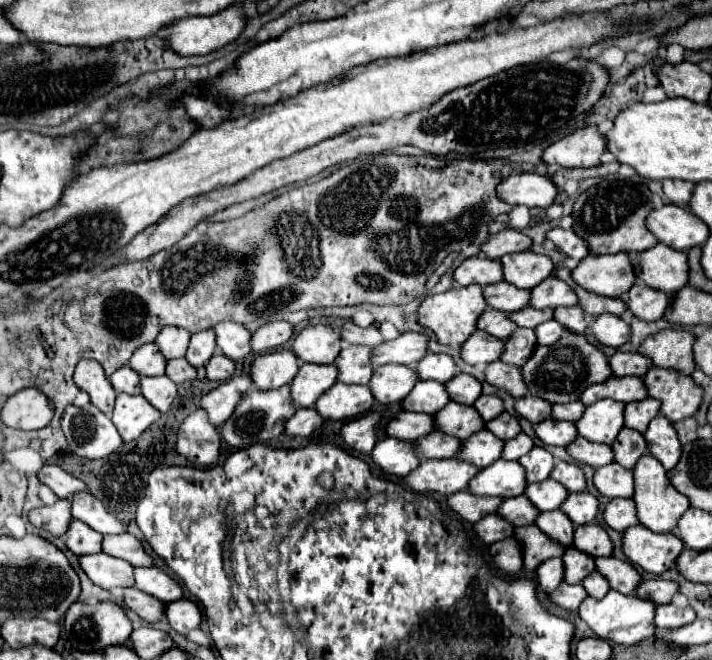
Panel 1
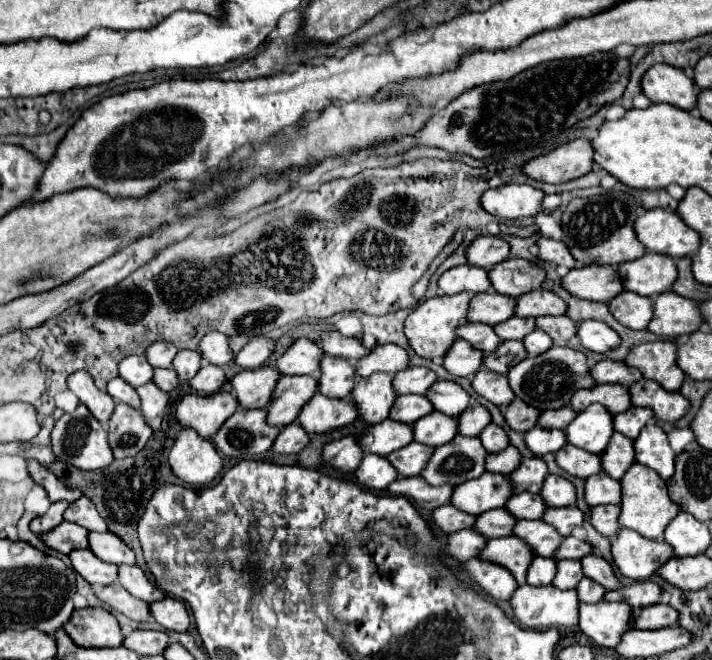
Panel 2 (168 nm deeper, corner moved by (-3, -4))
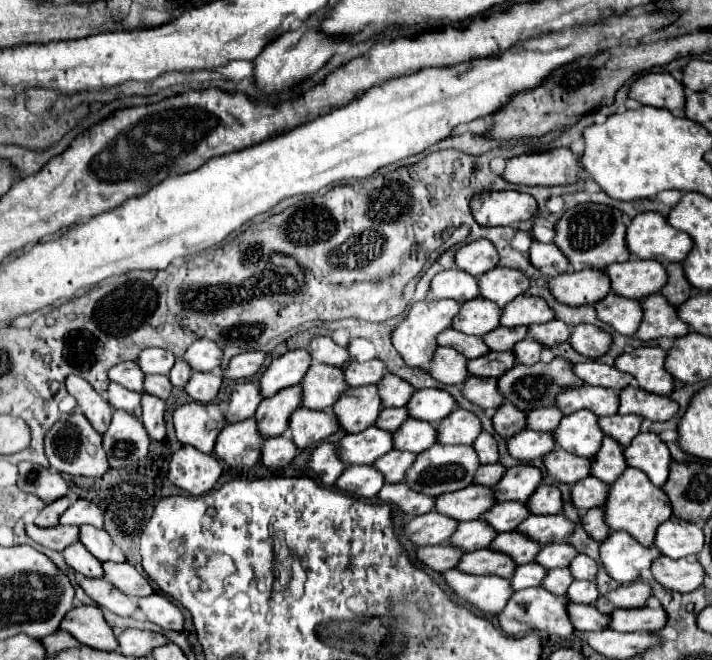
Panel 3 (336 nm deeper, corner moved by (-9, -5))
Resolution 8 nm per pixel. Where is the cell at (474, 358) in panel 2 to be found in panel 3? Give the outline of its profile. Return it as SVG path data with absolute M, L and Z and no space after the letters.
M438 348L430 360L428 374L442 384L462 384L468 378L466 362L462 354L454 354L450 348Z

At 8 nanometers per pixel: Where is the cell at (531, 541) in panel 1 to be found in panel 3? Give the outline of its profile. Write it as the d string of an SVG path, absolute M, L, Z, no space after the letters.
M488 548L476 550L476 552L466 552L460 556L460 562L456 564L456 570L464 574L474 574L474 576L500 576L500 578L510 578L514 572L514 562L506 558L506 554L494 554Z

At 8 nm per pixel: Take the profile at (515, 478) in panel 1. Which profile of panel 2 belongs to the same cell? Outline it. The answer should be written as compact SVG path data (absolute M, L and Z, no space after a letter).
M486 471L478 479L460 483L454 489L450 503L466 513L480 515L484 511L504 507L512 495L512 481L508 475Z

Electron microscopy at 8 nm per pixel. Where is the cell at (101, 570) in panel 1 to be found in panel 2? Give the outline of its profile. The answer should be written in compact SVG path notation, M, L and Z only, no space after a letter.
M76 549L68 557L70 557L76 573L80 573L90 585L106 587L106 585L116 583L116 579L118 579L118 565L112 565L112 563L98 559L88 549Z

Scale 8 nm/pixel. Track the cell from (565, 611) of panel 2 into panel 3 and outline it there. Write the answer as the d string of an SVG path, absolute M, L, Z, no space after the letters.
M542 586L518 590L512 594L504 610L498 614L498 626L506 636L512 636L512 638L526 636L530 630L540 630L550 636L568 638L574 634L574 626L570 626L570 620L566 620L566 602L568 602L566 596L558 598L548 590L542 590Z

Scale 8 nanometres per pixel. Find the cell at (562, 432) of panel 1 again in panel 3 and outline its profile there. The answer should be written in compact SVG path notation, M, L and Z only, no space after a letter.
M522 430L508 440L508 454L514 460L530 462L546 456L554 448L554 436L548 432Z

